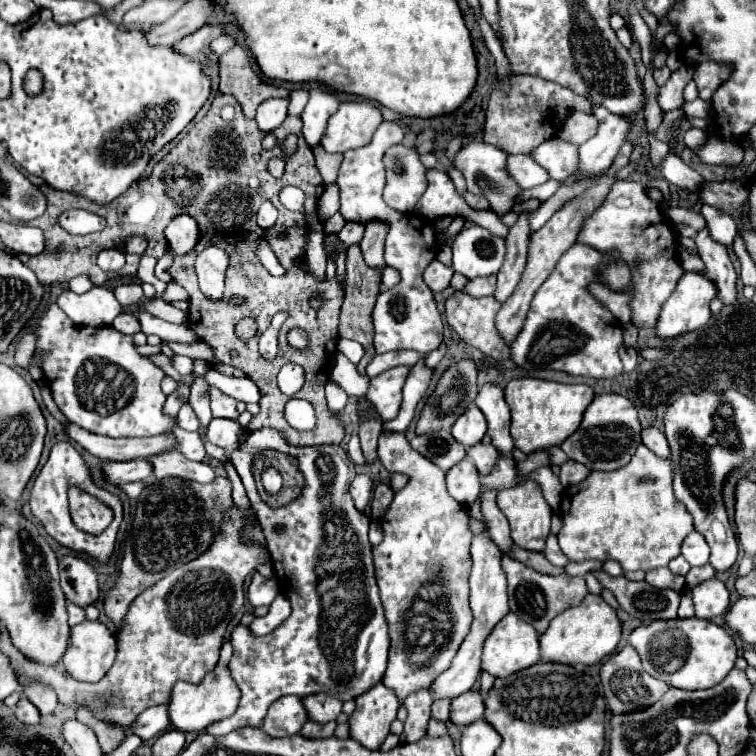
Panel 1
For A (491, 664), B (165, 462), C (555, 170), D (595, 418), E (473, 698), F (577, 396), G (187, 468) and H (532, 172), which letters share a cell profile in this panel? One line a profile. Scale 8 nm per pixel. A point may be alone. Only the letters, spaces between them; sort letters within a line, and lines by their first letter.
A
B G
C
D
E
F
H

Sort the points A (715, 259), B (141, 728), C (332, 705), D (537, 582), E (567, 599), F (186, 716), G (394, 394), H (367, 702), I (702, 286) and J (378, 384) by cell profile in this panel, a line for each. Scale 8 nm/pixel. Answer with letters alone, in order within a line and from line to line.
A
B
C
D E
F
G J
H
I

